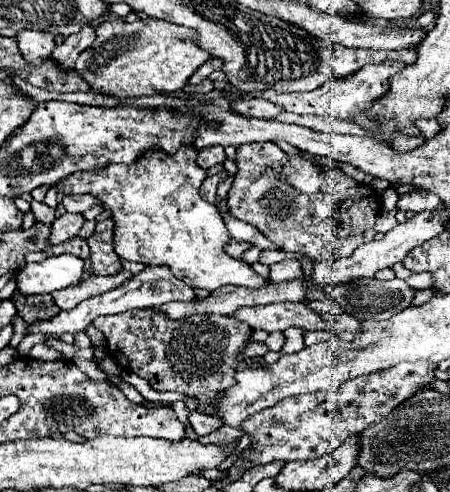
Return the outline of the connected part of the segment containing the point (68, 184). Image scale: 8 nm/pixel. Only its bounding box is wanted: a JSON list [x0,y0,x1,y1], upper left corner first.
[62,146,266,290]

